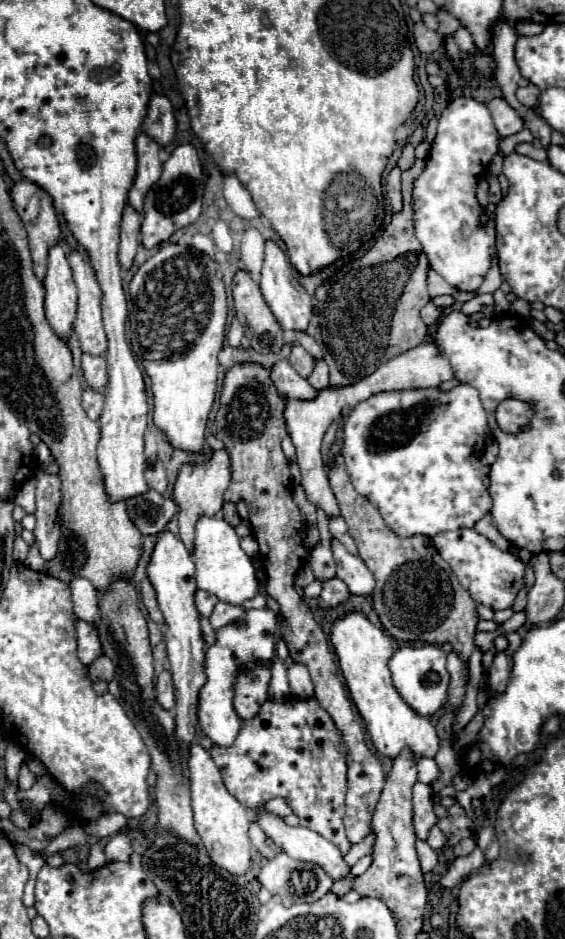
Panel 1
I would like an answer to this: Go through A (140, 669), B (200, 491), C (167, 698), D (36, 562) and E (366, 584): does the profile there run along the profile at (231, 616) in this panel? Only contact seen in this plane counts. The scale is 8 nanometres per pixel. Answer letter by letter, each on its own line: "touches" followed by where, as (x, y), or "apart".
A: apart
B: apart
C: apart
D: apart
E: apart

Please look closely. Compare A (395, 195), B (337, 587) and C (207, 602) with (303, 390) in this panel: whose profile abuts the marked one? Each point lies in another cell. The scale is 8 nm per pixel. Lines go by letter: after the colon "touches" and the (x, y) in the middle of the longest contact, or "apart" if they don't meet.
A: apart
B: apart
C: apart

